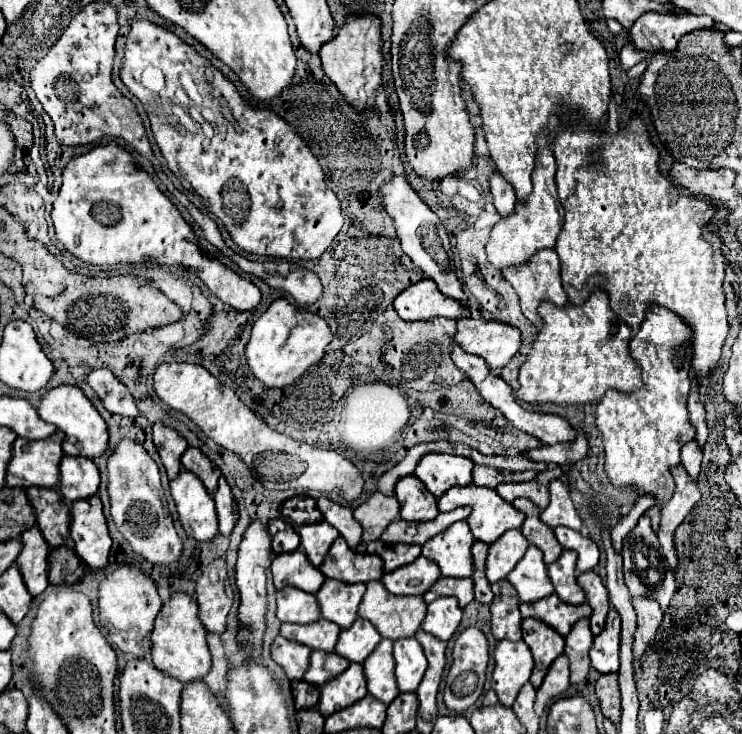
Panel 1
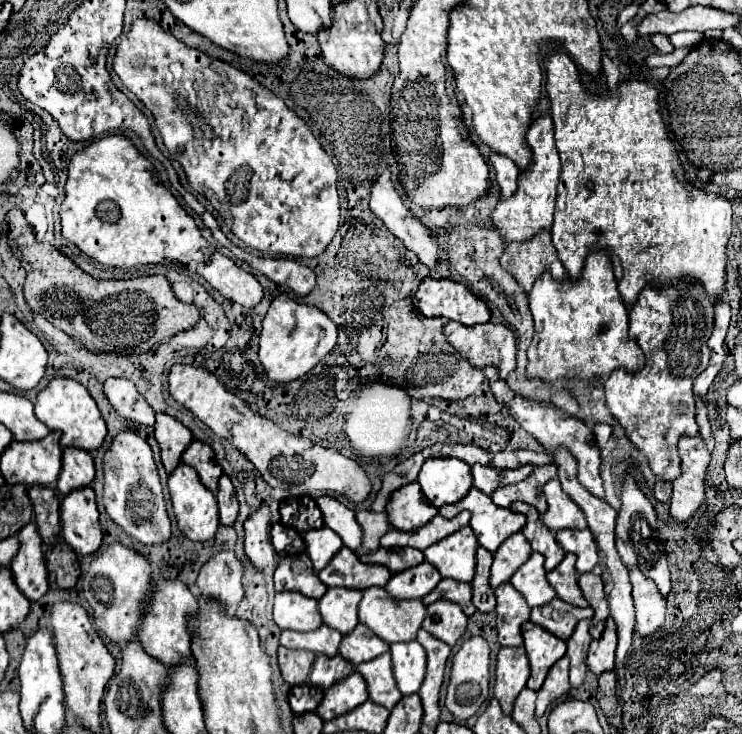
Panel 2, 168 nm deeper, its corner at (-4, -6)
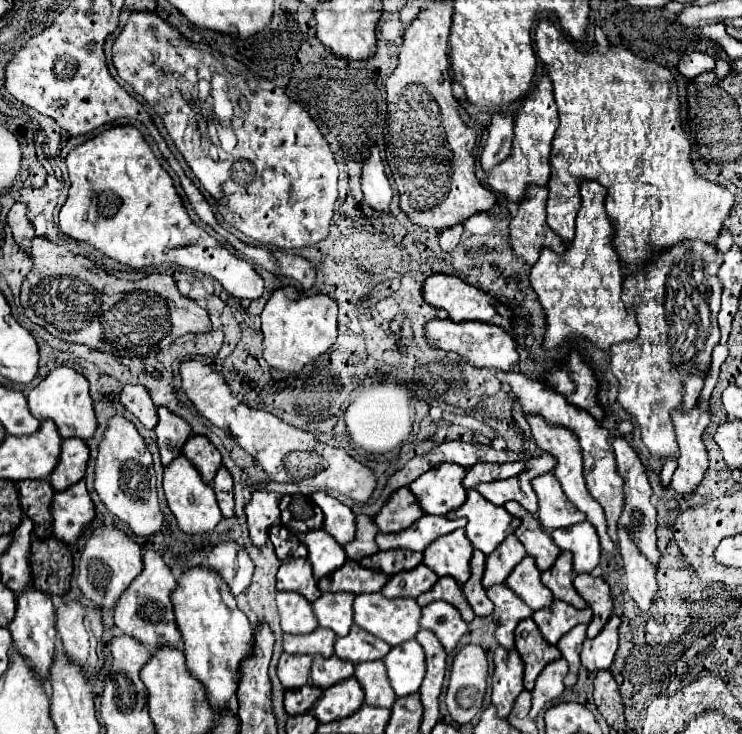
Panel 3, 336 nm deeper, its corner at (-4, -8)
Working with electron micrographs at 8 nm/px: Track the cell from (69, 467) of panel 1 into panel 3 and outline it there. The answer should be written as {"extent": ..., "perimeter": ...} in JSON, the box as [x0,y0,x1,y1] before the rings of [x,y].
{"extent":[50,438,88,490],"perimeter":[[[78,438],[62,440],[60,460],[54,472],[50,474],[50,484],[54,486],[54,490],[64,490],[70,484],[76,484],[78,480],[82,480],[86,462],[88,462],[88,446],[82,440]]]}

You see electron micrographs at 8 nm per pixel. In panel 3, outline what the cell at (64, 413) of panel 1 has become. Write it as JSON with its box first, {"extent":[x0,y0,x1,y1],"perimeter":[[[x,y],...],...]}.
{"extent":[28,366,96,440],"perimeter":[[[58,366],[50,370],[48,376],[32,388],[32,392],[28,394],[28,408],[38,420],[54,420],[62,438],[76,436],[88,440],[96,430],[96,416],[88,390],[88,380],[68,366]]]}

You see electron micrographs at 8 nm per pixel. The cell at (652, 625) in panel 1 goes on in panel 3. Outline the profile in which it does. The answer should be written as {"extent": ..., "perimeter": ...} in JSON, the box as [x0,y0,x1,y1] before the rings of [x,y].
{"extent":[618,528,656,612],"perimeter":[[[618,528],[618,550],[624,558],[624,578],[628,594],[634,598],[638,608],[642,612],[648,612],[648,608],[654,604],[656,596],[656,568],[638,552],[638,546],[634,540],[630,540],[630,534],[626,528]]]}

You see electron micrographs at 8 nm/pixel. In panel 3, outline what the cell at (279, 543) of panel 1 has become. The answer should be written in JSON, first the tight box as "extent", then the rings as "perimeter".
{"extent":[270,526,308,560],"perimeter":[[[272,526],[270,528],[270,540],[276,548],[276,556],[280,560],[288,560],[288,558],[306,558],[308,550],[306,546],[298,540],[298,536],[294,532],[290,532],[286,526]]]}

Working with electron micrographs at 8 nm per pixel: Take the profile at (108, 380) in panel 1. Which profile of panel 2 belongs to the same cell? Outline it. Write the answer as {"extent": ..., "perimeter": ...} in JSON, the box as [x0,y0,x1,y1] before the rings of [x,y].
{"extent":[104,378,154,426],"perimeter":[[[108,378],[104,380],[104,394],[110,400],[112,408],[126,420],[142,426],[154,426],[154,410],[136,390],[130,380]]]}

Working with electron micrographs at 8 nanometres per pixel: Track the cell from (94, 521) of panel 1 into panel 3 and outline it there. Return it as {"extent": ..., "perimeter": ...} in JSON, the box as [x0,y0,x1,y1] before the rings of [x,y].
{"extent":[50,480,94,544],"perimeter":[[[84,480],[62,492],[56,492],[50,514],[54,524],[54,536],[66,544],[74,544],[84,526],[94,520],[94,504],[88,496]]]}

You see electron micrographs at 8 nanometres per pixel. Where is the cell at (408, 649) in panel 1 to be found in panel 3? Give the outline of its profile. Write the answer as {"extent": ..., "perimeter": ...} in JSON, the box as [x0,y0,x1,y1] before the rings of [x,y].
{"extent":[384,640,424,696],"perimeter":[[[416,640],[402,642],[384,656],[390,686],[396,696],[418,692],[424,678],[424,652]]]}

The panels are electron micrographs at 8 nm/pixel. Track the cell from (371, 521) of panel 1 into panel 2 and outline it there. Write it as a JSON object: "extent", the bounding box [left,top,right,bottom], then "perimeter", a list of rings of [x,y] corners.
{"extent":[356,510,390,556],"perimeter":[[[360,510],[356,512],[356,520],[364,532],[362,546],[356,550],[358,556],[374,552],[380,548],[380,538],[390,530],[388,516],[384,512],[372,512],[372,510]]]}

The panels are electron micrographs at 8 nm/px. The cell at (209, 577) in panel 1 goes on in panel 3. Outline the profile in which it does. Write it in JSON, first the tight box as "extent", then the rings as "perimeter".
{"extent":[208,542,254,596],"perimeter":[[[236,542],[216,544],[208,554],[208,566],[226,580],[234,596],[250,586],[254,564],[246,548]]]}

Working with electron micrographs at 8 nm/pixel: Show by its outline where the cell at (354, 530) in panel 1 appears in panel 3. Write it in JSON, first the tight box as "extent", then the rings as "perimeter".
{"extent":[312,492,356,546],"perimeter":[[[314,492],[312,500],[318,504],[318,508],[324,514],[324,530],[330,536],[334,536],[334,540],[338,544],[342,544],[342,546],[348,544],[356,532],[352,510],[326,492]]]}

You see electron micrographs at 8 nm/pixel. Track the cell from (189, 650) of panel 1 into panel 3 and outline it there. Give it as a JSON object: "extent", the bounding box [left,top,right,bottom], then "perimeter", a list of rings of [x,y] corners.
{"extent":[114,550,180,648],"perimeter":[[[154,550],[144,552],[144,568],[134,578],[134,582],[126,588],[126,592],[118,598],[114,606],[114,624],[128,636],[140,640],[150,648],[160,646],[178,646],[180,644],[180,630],[176,626],[170,592],[176,588],[176,580],[170,568],[164,564],[162,556]]]}

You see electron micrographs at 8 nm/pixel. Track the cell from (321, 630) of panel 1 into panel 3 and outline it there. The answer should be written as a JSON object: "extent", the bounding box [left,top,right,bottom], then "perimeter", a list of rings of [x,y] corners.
{"extent":[282,626,336,658],"perimeter":[[[318,626],[312,634],[304,634],[304,636],[284,634],[282,646],[284,646],[284,652],[288,654],[312,654],[312,656],[320,654],[330,658],[334,654],[334,640],[336,640],[334,632]]]}

